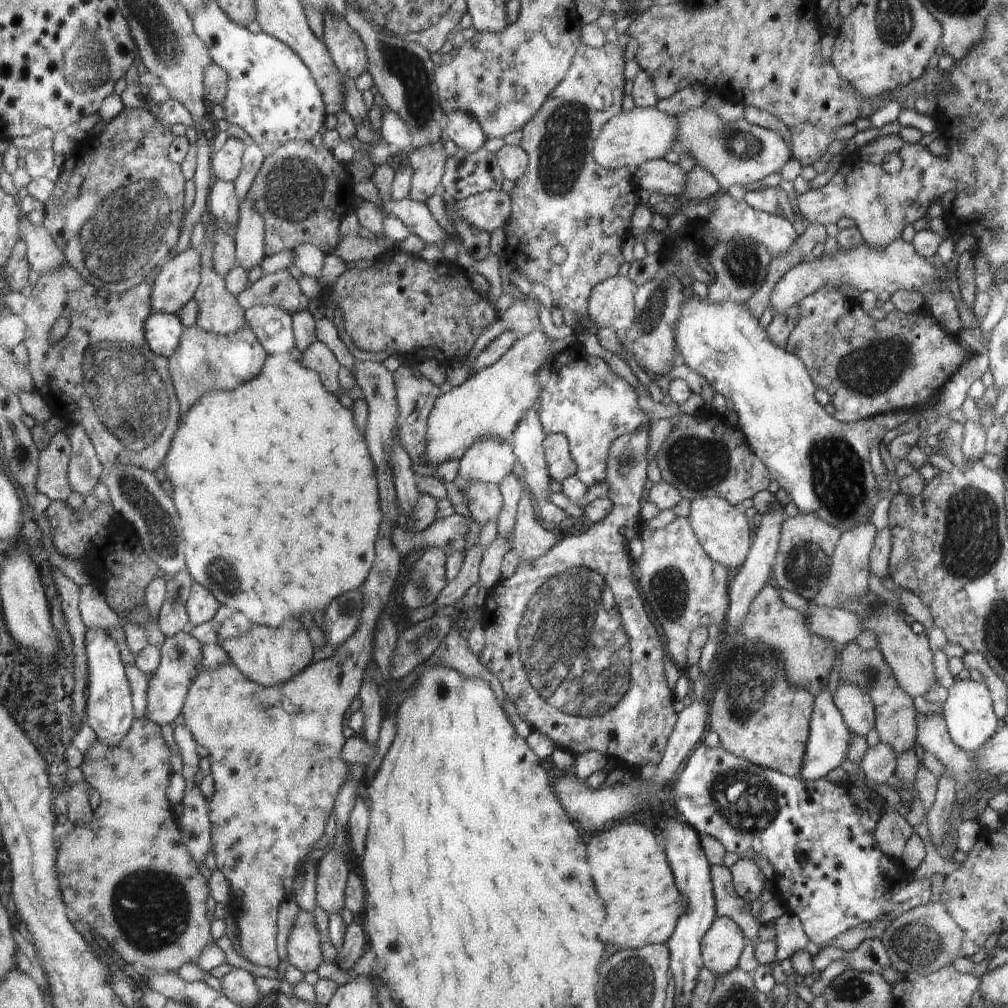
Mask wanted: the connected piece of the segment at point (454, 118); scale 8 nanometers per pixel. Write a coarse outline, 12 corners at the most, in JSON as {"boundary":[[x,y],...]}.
{"boundary":[[454,110],[444,137],[458,149],[476,153],[487,142],[472,115]]}

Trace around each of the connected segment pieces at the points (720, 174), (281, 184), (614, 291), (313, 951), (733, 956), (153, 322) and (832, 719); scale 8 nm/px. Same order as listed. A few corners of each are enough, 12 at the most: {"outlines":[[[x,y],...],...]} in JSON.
{"outlines":[[[711,108],[678,116],[676,149],[722,191],[777,174],[783,136]],[[329,149],[266,154],[247,194],[266,256],[325,255],[356,195]],[[628,277],[598,285],[588,316],[624,334],[637,317]],[[298,910],[288,963],[304,975],[323,963],[316,919]],[[732,918],[704,937],[704,968],[730,974],[746,946]],[[154,311],[145,329],[152,349],[169,359],[187,327]],[[827,684],[816,697],[801,778],[841,766],[853,732]]]}

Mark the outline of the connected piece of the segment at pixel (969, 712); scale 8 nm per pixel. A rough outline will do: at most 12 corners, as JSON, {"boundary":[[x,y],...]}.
{"boundary":[[960,680],[942,716],[958,748],[975,755],[998,732],[988,686]]}

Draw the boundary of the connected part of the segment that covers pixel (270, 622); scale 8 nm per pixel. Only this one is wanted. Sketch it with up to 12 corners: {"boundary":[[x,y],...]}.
{"boundary":[[269,354],[181,421],[189,572],[276,629],[362,586],[353,414]]}

